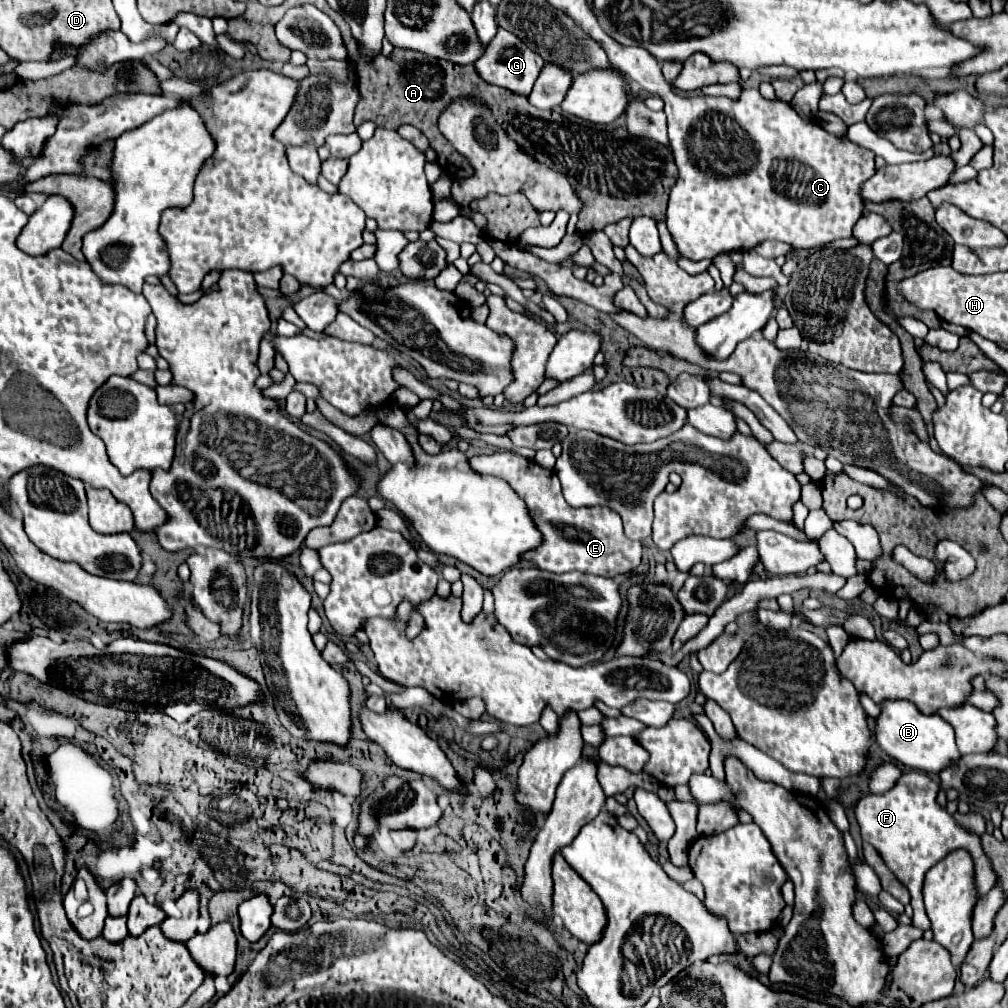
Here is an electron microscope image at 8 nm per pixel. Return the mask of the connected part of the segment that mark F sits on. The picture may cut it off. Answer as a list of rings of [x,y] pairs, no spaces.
[[[910,771],[900,777],[900,781],[884,795],[868,795],[862,797],[856,805],[856,819],[862,831],[862,839],[878,849],[888,869],[904,883],[910,891],[910,904],[913,909],[912,925],[926,931],[930,929],[930,919],[926,915],[922,901],[922,883],[924,875],[930,867],[934,867],[946,853],[956,847],[964,847],[972,853],[976,863],[976,887],[980,895],[990,891],[996,883],[996,873],[990,857],[982,849],[982,841],[976,833],[966,831],[956,819],[940,807],[936,801],[938,781],[928,777],[922,771]]]

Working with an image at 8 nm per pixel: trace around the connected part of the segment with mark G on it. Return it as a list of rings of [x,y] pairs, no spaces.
[[[498,29],[496,37],[488,43],[484,55],[478,59],[478,63],[474,63],[474,67],[478,69],[478,73],[482,75],[482,79],[486,79],[492,85],[500,85],[506,87],[514,93],[522,93],[522,95],[530,95],[534,81],[540,73],[540,69],[544,67],[544,59],[534,53],[522,39],[518,39],[514,33],[506,31],[506,29]]]

